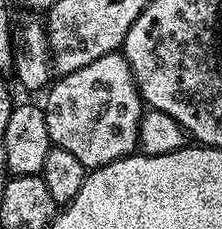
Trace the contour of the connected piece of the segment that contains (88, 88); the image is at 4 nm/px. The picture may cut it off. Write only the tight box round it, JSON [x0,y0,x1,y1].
[43,51,145,170]

